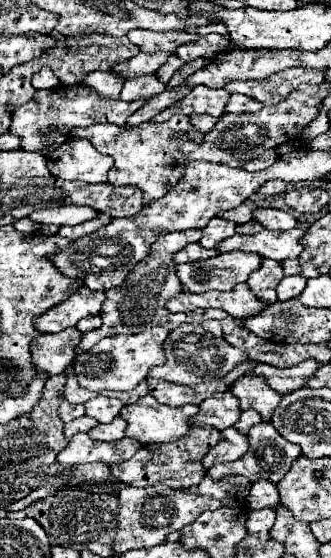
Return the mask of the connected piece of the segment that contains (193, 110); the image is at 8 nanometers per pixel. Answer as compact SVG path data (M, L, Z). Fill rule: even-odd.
M196 86L192 88L176 106L170 106L170 110L164 110L152 118L152 122L166 122L174 114L210 114L210 116L222 116L224 106L228 102L230 94L226 90L212 90L208 86Z

